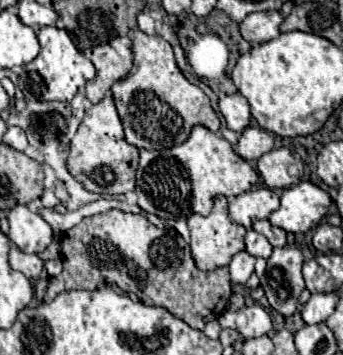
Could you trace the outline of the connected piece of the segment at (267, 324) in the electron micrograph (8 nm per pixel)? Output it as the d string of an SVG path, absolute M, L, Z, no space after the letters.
M250 304L240 308L238 312L224 312L218 318L222 328L234 328L238 330L244 338L258 338L264 336L272 330L270 316L260 304Z

